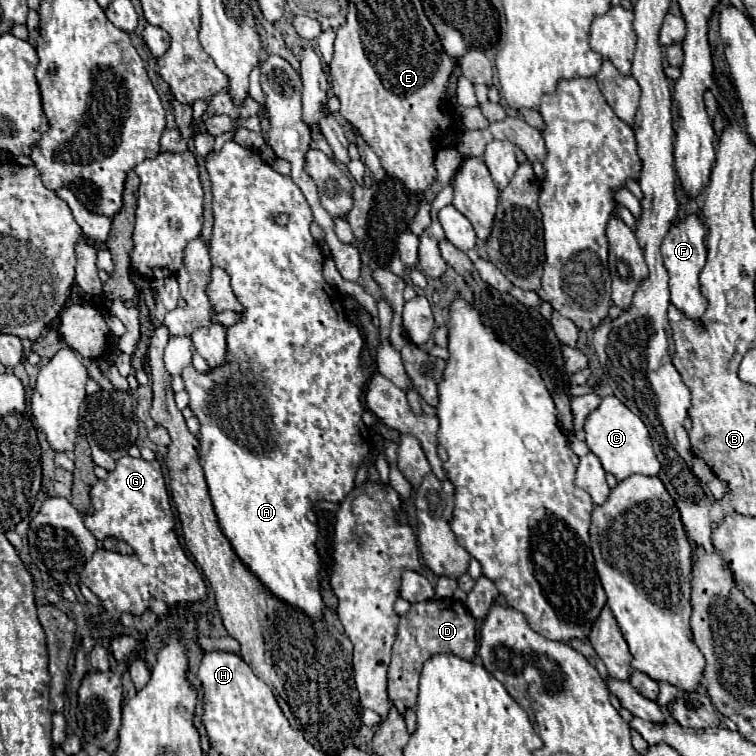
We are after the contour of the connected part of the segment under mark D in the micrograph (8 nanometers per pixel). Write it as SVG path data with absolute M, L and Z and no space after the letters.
M427 600L413 604L405 616L399 620L399 632L393 644L393 658L389 664L389 700L403 716L409 708L417 704L417 684L423 664L435 654L455 654L463 660L473 660L477 654L477 622L465 608L465 604L447 600Z

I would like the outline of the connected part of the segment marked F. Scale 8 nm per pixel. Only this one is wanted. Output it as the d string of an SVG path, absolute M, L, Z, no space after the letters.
M689 216L683 222L671 226L671 230L667 232L663 246L661 246L663 264L669 272L671 304L677 310L681 310L687 318L695 320L699 326L703 326L703 314L707 310L707 300L705 300L705 296L701 292L701 284L699 284L699 272L705 266L705 258L707 258L705 234L707 234L707 228L705 228L703 220L699 216Z

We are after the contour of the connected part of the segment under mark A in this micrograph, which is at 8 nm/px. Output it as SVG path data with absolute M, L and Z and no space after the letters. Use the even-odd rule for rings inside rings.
M227 140L221 150L209 152L205 166L211 176L215 216L209 256L213 266L229 274L233 292L245 310L241 322L227 328L227 364L223 368L209 374L199 374L193 366L183 370L189 406L201 422L199 464L207 478L219 528L241 562L277 600L321 620L325 604L319 594L321 560L315 546L319 528L311 506L313 500L341 502L353 490L357 468L369 456L369 430L359 416L367 410L365 376L359 364L363 336L345 318L343 296L323 278L323 254L309 232L313 214L297 184L265 164L257 150L243 148L233 140ZM277 212L289 214L285 226L275 222ZM235 358L271 358L271 370L267 366L261 372L259 368L243 370L235 366ZM271 404L281 406L279 432L273 424Z

